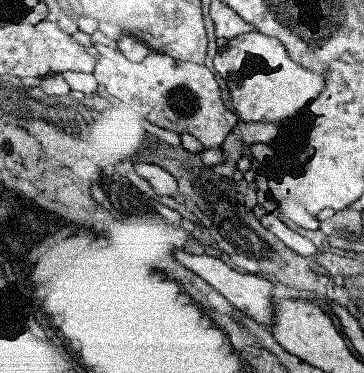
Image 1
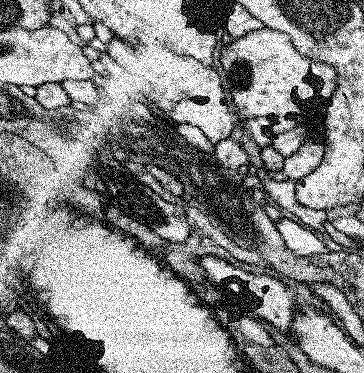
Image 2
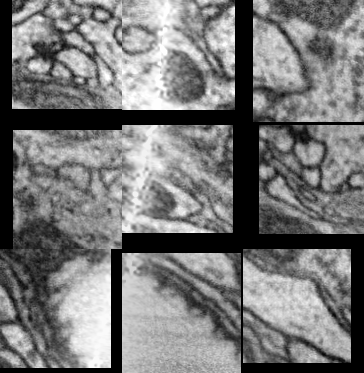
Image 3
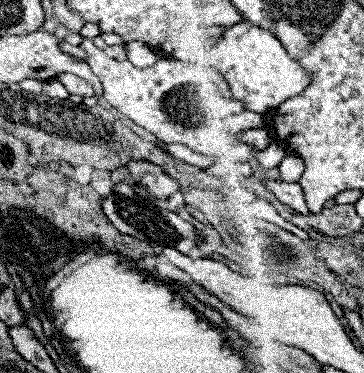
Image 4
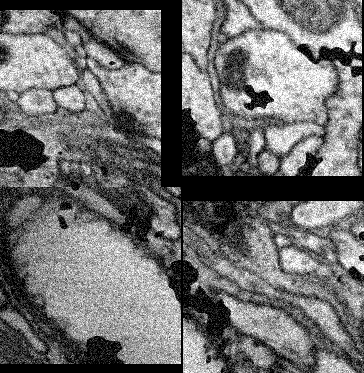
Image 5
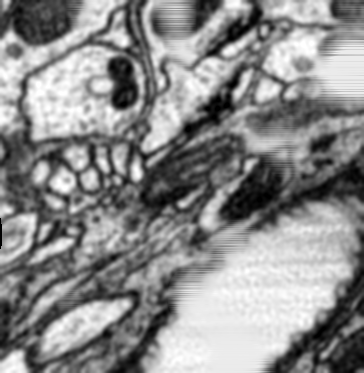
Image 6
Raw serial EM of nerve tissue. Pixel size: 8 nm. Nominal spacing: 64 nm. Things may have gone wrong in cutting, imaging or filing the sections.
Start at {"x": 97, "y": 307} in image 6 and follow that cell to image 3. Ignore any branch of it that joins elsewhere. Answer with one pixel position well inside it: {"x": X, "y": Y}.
{"x": 208, "y": 263}

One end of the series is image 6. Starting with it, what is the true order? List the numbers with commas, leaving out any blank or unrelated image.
6, 5, 2, 1, 4, 3

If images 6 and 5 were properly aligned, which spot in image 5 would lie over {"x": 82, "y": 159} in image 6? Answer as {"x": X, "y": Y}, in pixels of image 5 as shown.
{"x": 278, "y": 148}

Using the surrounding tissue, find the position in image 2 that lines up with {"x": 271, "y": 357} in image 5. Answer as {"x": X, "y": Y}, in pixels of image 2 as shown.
{"x": 274, "y": 337}

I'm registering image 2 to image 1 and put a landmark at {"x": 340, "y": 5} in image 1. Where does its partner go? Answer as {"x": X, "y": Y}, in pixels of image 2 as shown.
{"x": 344, "y": 0}

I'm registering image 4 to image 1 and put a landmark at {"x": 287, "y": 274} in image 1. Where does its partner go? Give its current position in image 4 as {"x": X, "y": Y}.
{"x": 284, "y": 267}

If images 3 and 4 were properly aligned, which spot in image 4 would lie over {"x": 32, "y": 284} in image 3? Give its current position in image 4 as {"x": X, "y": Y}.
{"x": 46, "y": 290}

